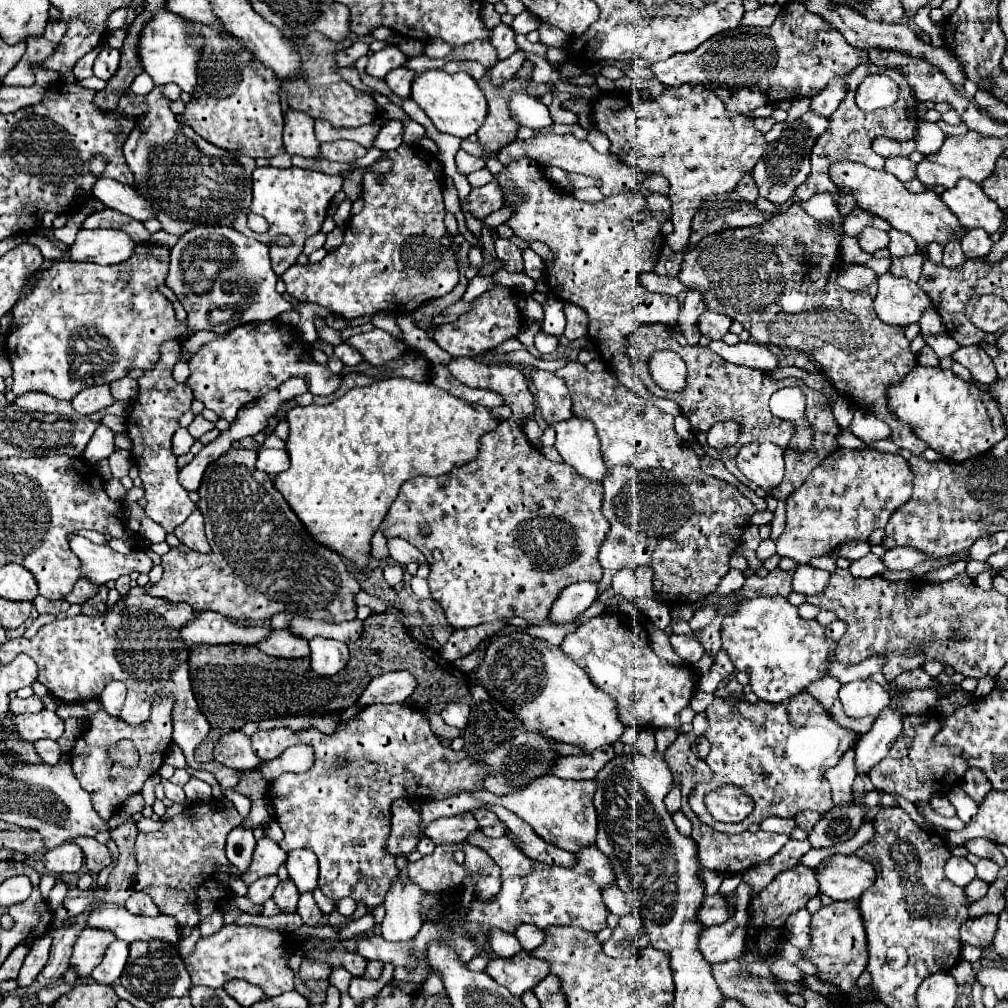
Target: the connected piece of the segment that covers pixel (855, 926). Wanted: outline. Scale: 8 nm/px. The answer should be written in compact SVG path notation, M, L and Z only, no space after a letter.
M836 901L832 905L820 907L812 915L810 947L802 951L802 959L810 961L818 969L818 979L822 983L834 985L844 999L850 999L850 995L856 995L862 1001L874 999L870 989L860 989L856 985L856 979L866 969L866 931L856 901Z

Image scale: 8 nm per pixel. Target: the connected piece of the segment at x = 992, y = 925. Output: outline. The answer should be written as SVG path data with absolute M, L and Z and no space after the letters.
M982 915L976 919L968 919L960 925L960 939L968 945L988 947L992 945L992 935L996 931L998 915Z

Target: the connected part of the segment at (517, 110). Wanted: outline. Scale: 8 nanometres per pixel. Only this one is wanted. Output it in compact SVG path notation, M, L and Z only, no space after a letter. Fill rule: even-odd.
M512 91L508 101L508 111L518 125L524 125L530 129L552 125L548 107L540 99L534 99L532 95L528 95L526 91Z

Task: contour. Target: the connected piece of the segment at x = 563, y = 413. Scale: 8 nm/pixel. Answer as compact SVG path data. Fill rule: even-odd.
M530 369L530 379L536 387L536 405L546 423L558 423L572 417L572 397L562 377L544 369Z

